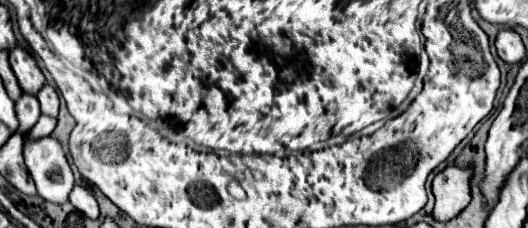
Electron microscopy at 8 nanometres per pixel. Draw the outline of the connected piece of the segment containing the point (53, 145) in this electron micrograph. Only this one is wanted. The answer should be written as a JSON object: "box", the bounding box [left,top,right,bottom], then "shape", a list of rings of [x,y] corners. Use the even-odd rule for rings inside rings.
{"box":[24,136,74,204],"shape":[[[46,136],[30,144],[26,142],[24,162],[42,200],[52,204],[64,204],[68,200],[74,188],[74,176],[58,140]]]}

